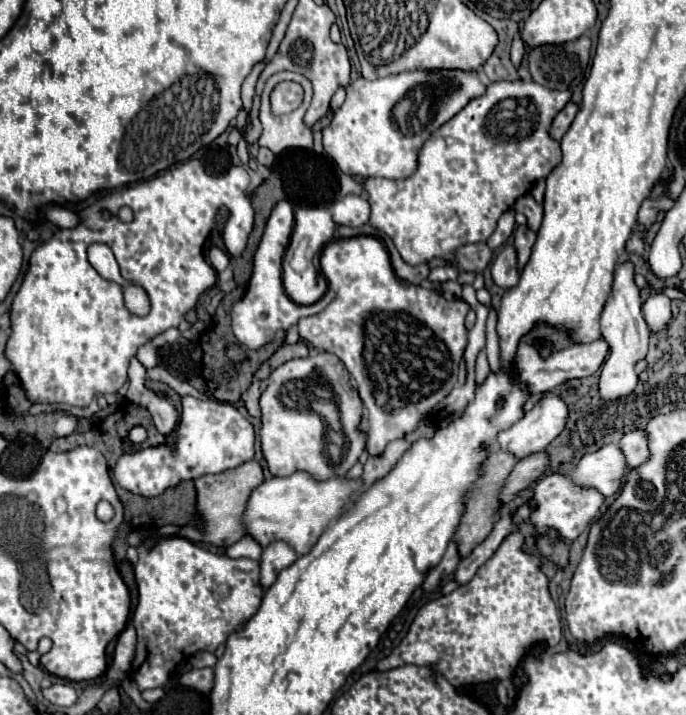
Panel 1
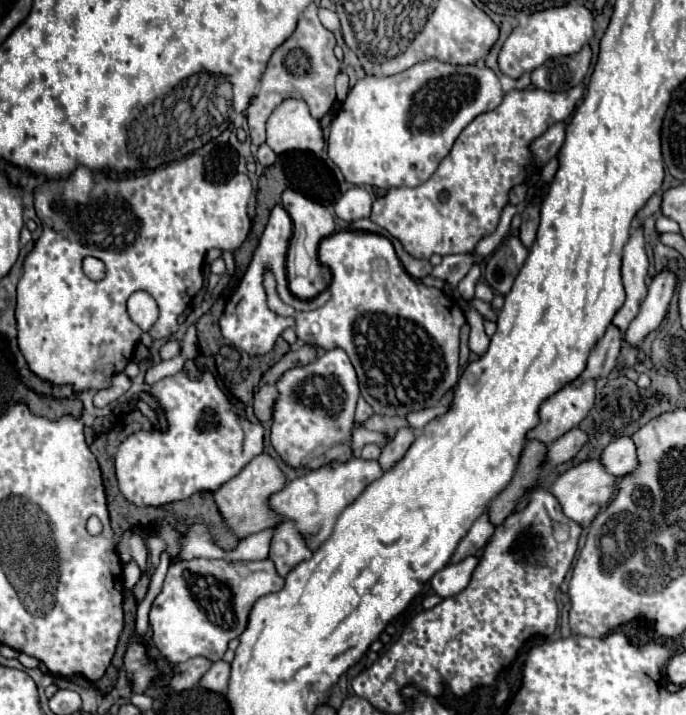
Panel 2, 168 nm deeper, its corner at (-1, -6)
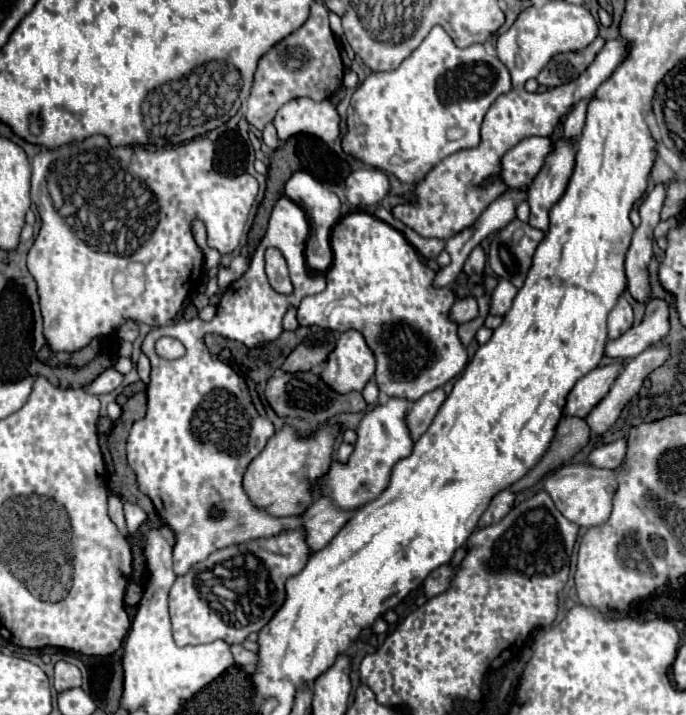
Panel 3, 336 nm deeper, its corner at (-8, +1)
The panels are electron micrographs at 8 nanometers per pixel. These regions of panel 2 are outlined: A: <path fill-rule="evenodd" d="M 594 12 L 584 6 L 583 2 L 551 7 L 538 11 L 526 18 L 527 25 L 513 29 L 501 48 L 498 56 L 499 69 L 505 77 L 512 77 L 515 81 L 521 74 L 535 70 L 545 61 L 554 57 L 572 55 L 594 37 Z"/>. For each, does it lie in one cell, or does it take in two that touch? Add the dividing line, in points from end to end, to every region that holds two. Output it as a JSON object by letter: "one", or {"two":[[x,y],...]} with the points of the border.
{"A":"one"}

